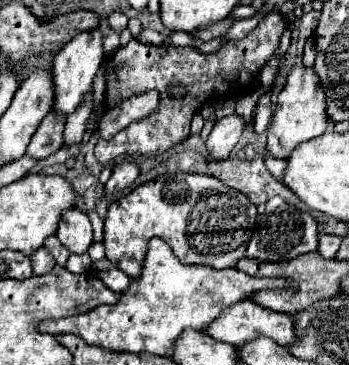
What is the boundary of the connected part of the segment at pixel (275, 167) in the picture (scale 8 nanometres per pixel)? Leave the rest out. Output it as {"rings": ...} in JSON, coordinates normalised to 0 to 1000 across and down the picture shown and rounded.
{"rings":[[[759,414],[759,425],[754,425],[754,441],[759,441],[759,458],[777,468],[777,479],[788,479],[788,485],[805,496],[805,479],[811,479],[811,463],[817,463],[817,441],[782,430],[782,425],[765,419],[765,414]]]}

